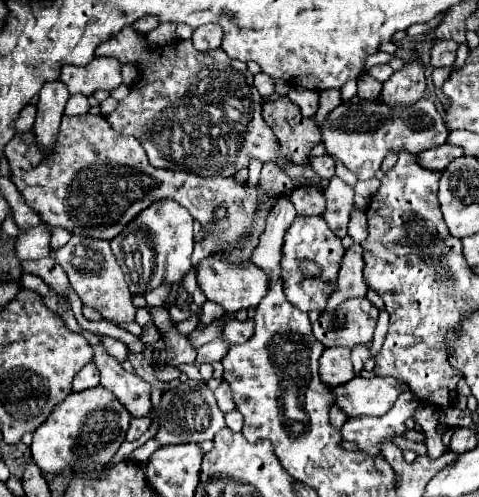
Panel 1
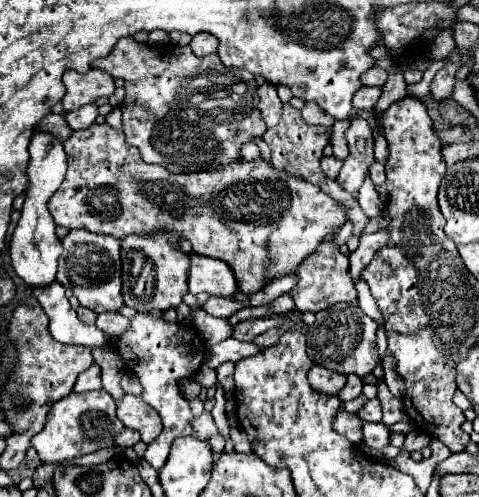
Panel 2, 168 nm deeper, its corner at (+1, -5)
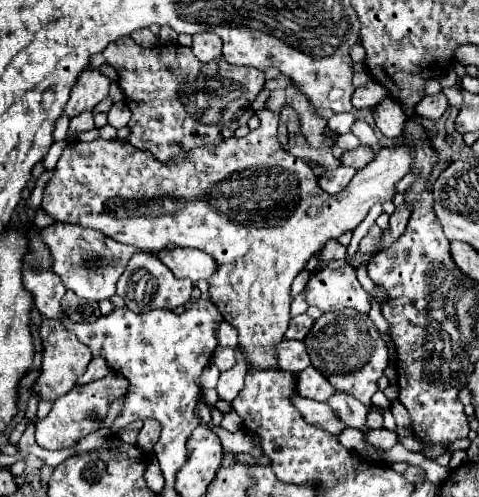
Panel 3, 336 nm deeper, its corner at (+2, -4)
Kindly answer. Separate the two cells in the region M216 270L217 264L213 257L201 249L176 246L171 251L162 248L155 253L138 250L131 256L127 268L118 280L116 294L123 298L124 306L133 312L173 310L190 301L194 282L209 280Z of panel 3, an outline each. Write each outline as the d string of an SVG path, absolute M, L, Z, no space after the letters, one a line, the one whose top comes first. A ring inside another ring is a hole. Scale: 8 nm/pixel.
M176 246L171 251L162 248L155 253L175 277L190 279L190 282L209 280L217 270L213 257L201 249Z
M138 250L131 256L123 275L116 286L116 294L123 298L124 306L133 312L146 312L153 309L173 310L185 306L190 301L194 282L178 278L166 267L154 252Z

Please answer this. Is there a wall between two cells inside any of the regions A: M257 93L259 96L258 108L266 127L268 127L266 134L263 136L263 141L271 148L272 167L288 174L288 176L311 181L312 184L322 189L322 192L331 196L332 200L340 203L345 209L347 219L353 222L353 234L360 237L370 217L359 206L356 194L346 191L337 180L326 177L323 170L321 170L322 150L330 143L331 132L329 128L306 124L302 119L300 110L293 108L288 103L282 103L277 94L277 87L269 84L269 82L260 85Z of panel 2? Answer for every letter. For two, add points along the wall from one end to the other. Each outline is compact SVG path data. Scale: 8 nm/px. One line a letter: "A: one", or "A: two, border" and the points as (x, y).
A: two, border (283, 103), (279, 119), (274, 125), (268, 127)

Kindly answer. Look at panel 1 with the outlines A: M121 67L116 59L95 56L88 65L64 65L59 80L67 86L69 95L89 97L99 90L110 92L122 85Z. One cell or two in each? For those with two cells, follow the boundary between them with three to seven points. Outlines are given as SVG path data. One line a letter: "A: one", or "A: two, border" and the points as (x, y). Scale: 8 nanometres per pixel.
A: one

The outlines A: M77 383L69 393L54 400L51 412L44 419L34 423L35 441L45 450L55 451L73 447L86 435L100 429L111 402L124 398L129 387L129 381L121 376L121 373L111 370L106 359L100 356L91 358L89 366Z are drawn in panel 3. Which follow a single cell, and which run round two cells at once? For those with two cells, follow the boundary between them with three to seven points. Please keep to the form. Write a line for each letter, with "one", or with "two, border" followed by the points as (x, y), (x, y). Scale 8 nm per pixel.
A: two, border (112, 370), (101, 378), (78, 385)

